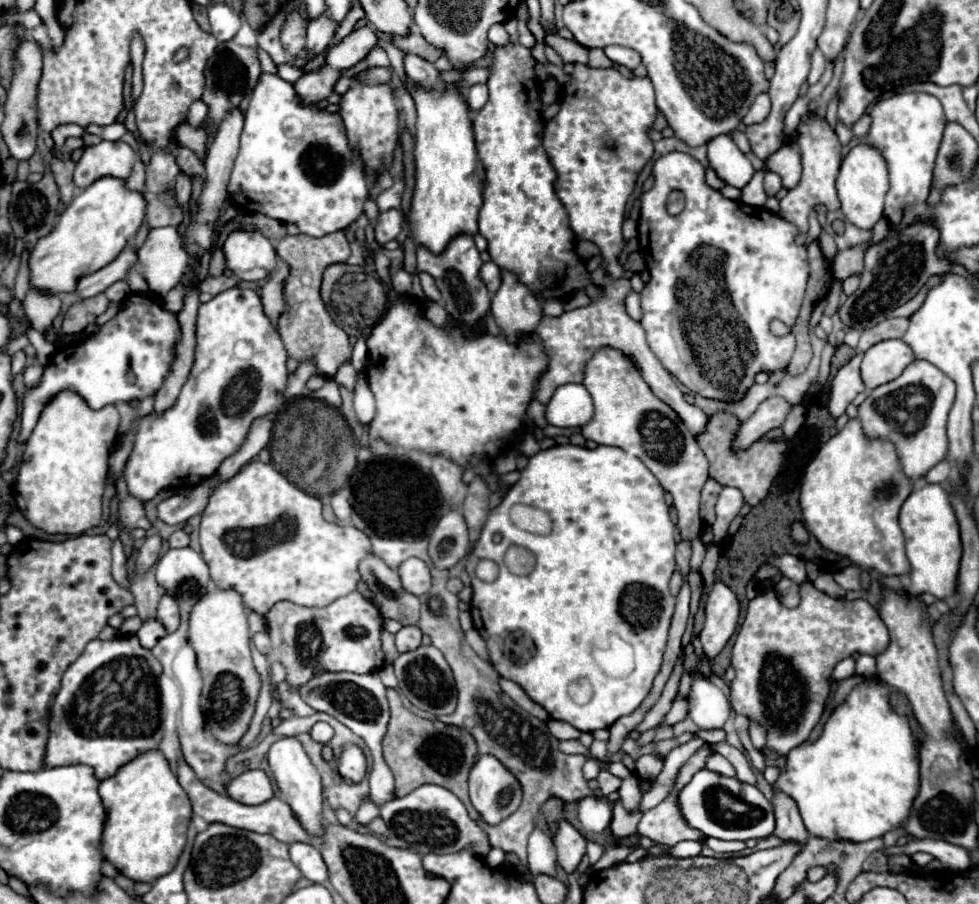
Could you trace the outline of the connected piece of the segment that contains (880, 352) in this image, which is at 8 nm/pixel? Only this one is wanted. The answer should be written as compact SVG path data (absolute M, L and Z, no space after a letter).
M882 340L874 344L862 358L862 382L866 390L886 384L902 374L902 370L914 360L910 346L902 340Z

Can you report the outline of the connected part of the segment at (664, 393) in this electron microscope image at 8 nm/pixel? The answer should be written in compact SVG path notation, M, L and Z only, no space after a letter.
M620 278L612 284L606 284L600 288L598 298L594 298L588 306L584 308L576 308L576 310L568 310L558 318L552 316L544 316L536 328L536 336L540 336L542 348L548 356L548 366L546 372L540 374L536 388L534 388L534 396L546 404L550 400L550 396L554 394L554 388L568 384L568 382L580 382L582 374L584 374L584 364L592 358L592 354L602 348L602 346L612 346L616 350L622 350L626 356L630 356L634 360L634 364L638 366L642 378L646 380L646 384L650 386L650 390L662 400L666 402L688 426L688 430L698 436L698 432L702 432L702 428L706 428L706 420L708 416L688 404L684 400L684 394L680 392L680 388L674 384L674 376L660 364L660 360L652 354L648 342L646 342L646 332L642 328L640 322L632 320L626 314L624 308L624 298L630 294L630 282L628 278Z

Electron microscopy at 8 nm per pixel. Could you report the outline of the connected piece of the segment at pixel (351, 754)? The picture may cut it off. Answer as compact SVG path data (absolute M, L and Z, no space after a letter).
M356 744L344 746L338 758L338 770L342 776L350 778L352 782L360 782L366 776L366 756Z

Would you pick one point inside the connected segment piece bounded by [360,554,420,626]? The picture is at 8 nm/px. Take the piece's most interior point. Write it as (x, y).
(389, 596)

